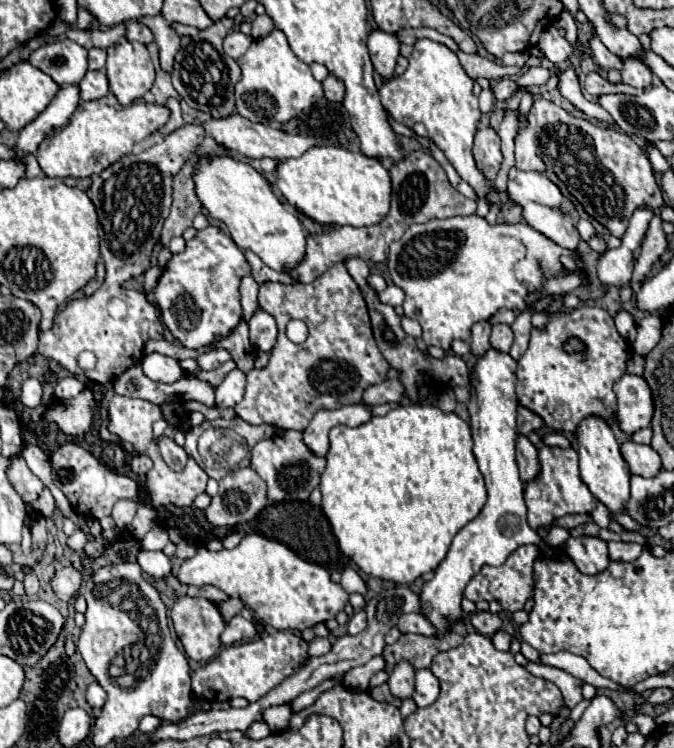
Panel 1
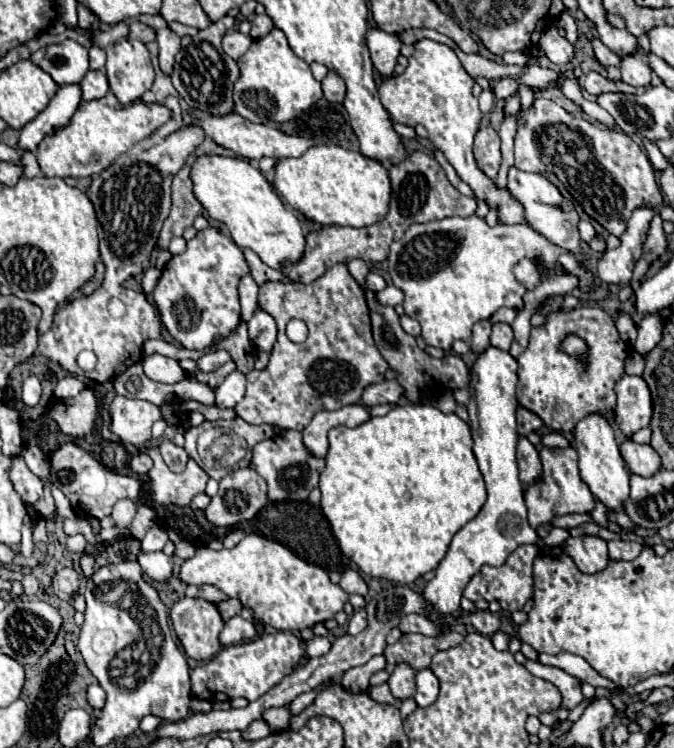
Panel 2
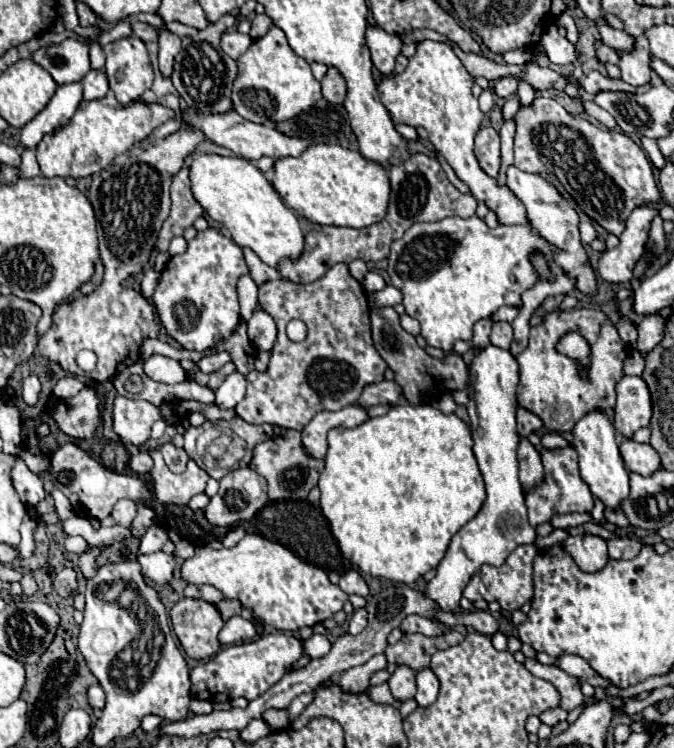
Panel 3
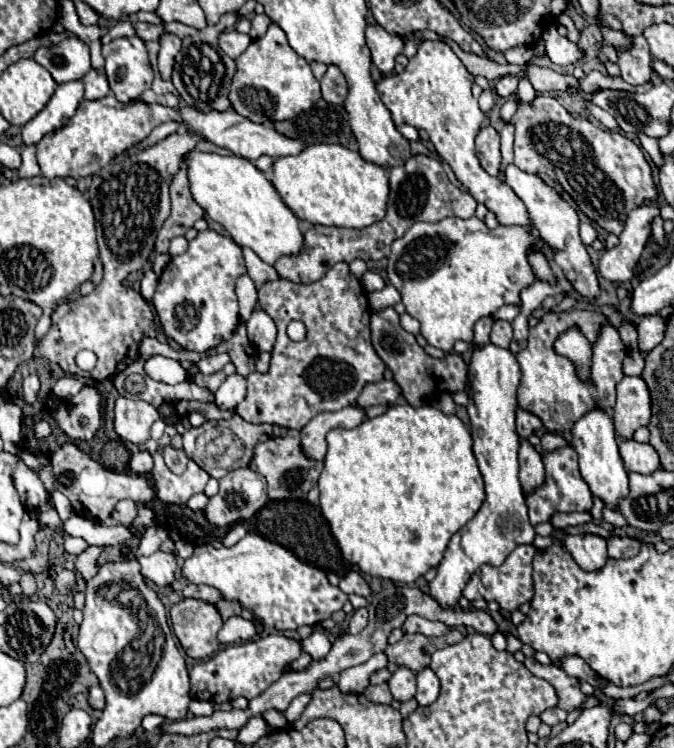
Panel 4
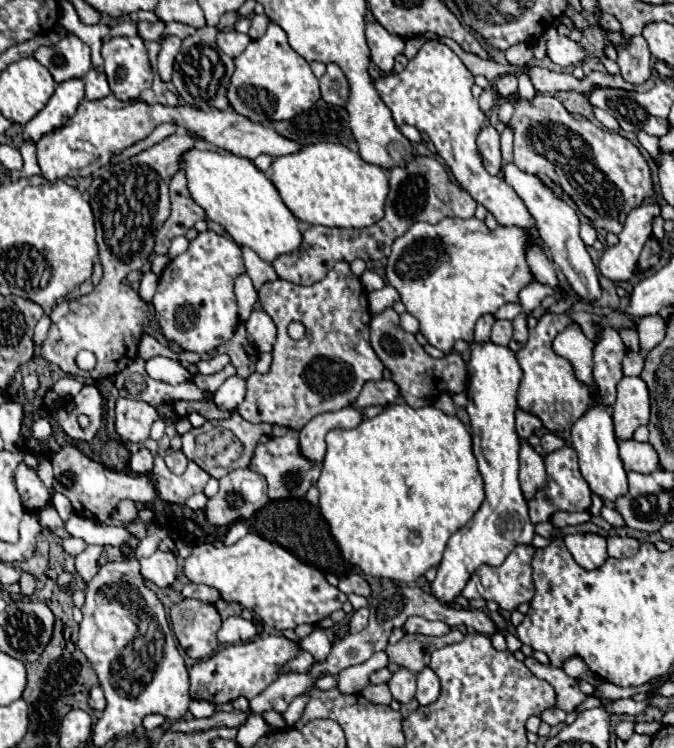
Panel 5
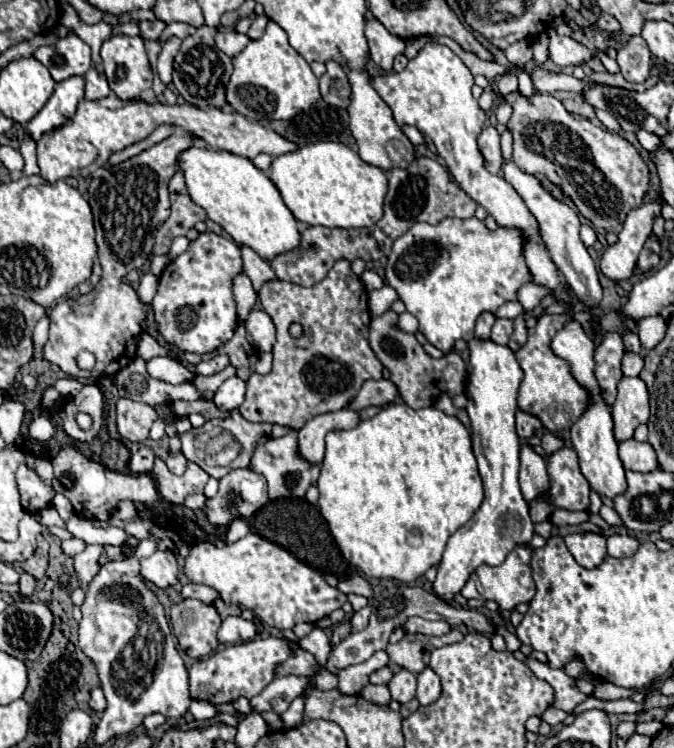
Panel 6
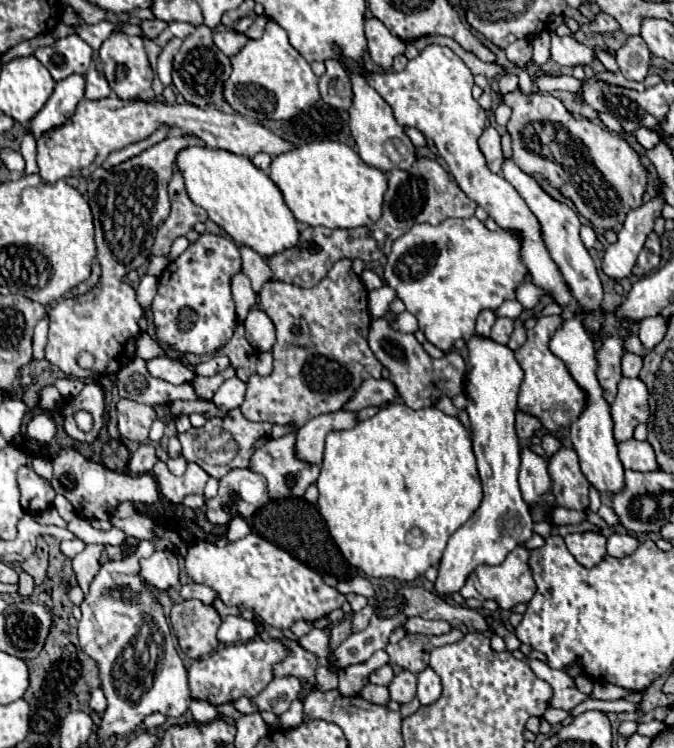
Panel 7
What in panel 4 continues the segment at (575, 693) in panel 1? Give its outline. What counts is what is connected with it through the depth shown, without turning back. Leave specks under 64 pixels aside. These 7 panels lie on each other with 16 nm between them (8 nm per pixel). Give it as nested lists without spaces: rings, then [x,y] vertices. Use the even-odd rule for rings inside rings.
[[[526,658],[524,664],[534,676],[550,682],[556,688],[556,694],[560,698],[560,706],[580,706],[586,700],[586,696],[580,692],[578,680],[568,676],[562,668],[558,668],[558,666],[544,666],[544,664],[536,662],[534,658]]]

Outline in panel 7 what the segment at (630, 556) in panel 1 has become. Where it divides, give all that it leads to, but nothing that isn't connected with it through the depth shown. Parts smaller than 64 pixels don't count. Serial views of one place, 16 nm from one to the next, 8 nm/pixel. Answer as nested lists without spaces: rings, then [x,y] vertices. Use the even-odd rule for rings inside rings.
[[[610,534],[606,548],[610,556],[624,558],[624,556],[630,556],[638,548],[638,540],[630,534]]]

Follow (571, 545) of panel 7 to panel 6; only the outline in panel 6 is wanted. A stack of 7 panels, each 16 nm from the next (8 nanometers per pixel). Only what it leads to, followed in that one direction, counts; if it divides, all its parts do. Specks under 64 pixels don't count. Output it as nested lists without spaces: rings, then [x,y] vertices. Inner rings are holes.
[[[568,534],[564,542],[576,562],[584,568],[596,568],[606,558],[606,538],[602,534]]]

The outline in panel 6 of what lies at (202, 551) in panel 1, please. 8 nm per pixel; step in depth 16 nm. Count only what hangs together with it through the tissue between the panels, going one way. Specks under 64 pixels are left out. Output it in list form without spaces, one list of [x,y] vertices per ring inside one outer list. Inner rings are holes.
[[[248,534],[242,540],[222,548],[210,542],[192,546],[186,556],[184,572],[192,582],[214,588],[226,604],[248,608],[268,626],[278,630],[292,628],[298,622],[316,622],[332,610],[342,608],[346,600],[346,596],[328,586],[314,568],[302,564],[284,548],[264,540],[258,534]]]

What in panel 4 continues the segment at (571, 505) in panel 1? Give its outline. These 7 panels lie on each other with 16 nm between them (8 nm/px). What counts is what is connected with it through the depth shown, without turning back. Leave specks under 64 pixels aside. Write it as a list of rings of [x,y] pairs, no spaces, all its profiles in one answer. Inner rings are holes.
[[[564,446],[560,450],[546,452],[542,458],[544,458],[544,466],[546,466],[546,482],[526,500],[530,522],[534,526],[540,522],[548,522],[552,518],[552,514],[556,514],[556,512],[590,512],[592,492],[590,492],[586,480],[580,476],[576,450],[572,446]]]

